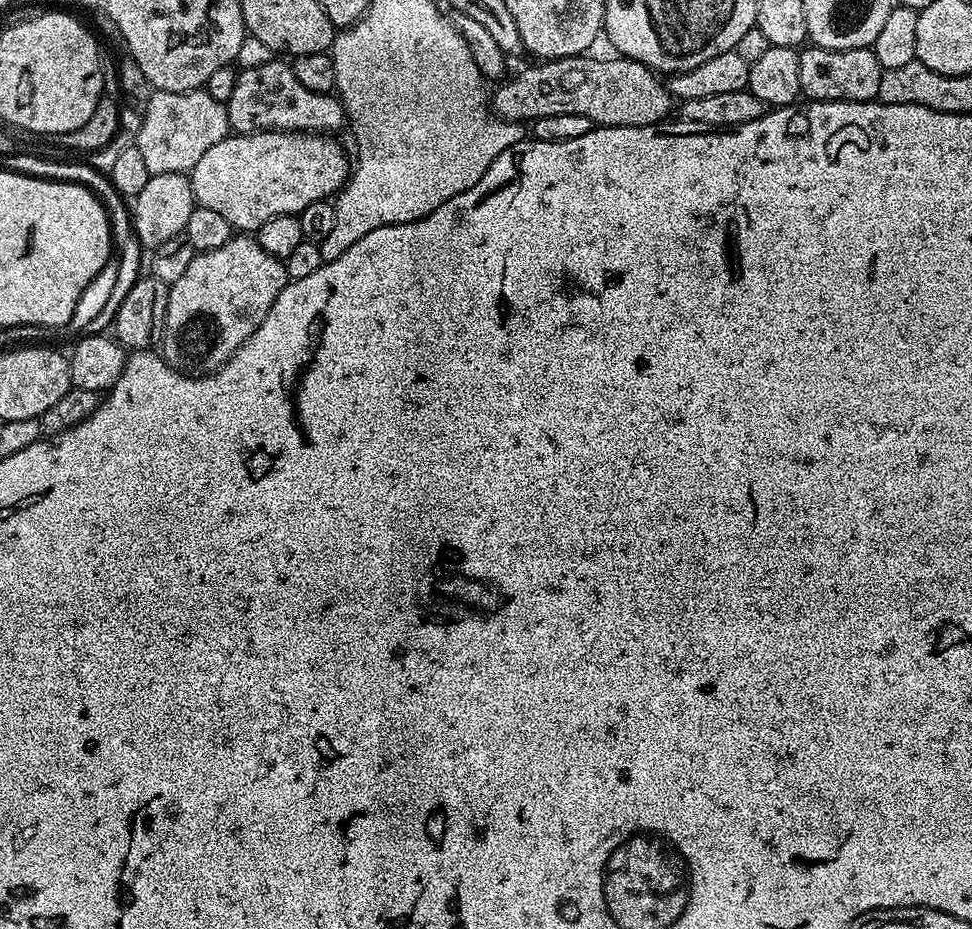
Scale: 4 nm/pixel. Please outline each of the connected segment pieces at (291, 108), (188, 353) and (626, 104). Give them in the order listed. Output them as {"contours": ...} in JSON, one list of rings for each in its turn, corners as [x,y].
{"contours":[[[[268,58],[265,64],[256,64],[253,68],[240,68],[236,74],[234,90],[226,101],[228,110],[228,126],[233,133],[245,132],[318,132],[321,134],[339,133],[340,127],[345,127],[346,117],[344,106],[332,94],[314,94],[314,90],[306,90],[298,78],[294,78],[291,63],[280,58]]],[[[233,234],[224,246],[193,255],[189,268],[168,289],[164,330],[158,337],[158,348],[171,368],[185,374],[216,372],[244,345],[246,338],[262,326],[262,318],[270,314],[274,298],[289,282],[284,262],[266,254],[256,239],[248,234]]],[[[592,55],[532,62],[536,64],[522,69],[517,76],[509,75],[503,82],[495,85],[496,93],[493,91],[490,96],[491,111],[501,120],[513,122],[531,122],[538,118],[551,118],[553,114],[582,114],[582,118],[590,118],[593,126],[602,128],[650,128],[665,123],[671,117],[668,116],[671,112],[673,115],[674,97],[669,92],[667,83],[652,69],[636,60],[599,60]]]]}

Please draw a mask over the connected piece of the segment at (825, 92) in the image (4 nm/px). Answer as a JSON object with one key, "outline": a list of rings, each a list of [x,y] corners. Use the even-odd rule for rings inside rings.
{"outline":[[[808,46],[800,52],[798,78],[800,91],[809,101],[829,100],[830,102],[862,102],[867,104],[876,100],[878,85],[882,82],[884,69],[871,48],[854,50],[830,50]]]}

